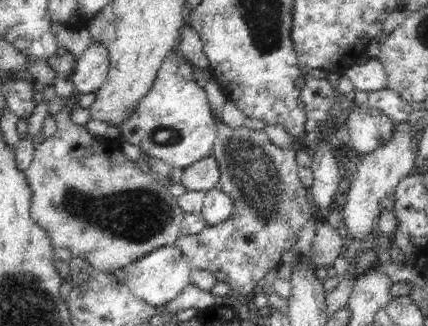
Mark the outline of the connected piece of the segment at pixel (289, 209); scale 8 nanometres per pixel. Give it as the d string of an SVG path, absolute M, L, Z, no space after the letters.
M219 120L215 124L216 140L214 142L215 158L220 170L219 188L233 199L230 217L215 226L204 228L201 232L189 236L180 236L175 244L190 261L190 268L207 270L215 275L219 282L227 282L234 292L246 296L258 287L257 284L267 276L267 272L282 264L281 256L293 250L297 236L305 222L309 220L309 203L305 199L306 189L299 179L299 164L295 161L298 148L296 143L289 149L279 149L267 133L252 130L245 126L230 128Z

